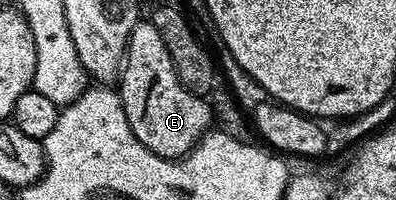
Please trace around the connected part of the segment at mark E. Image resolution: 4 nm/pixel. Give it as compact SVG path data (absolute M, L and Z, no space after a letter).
M138 20L130 33L119 74L119 92L121 106L131 131L135 131L135 139L160 157L184 157L214 124L210 102L187 91L187 87L179 83L171 55L167 55L167 47L163 47L163 39L159 31L155 31L152 20Z

